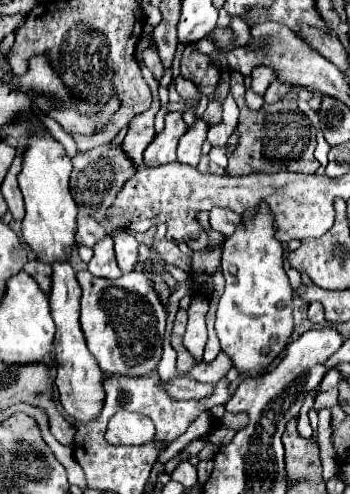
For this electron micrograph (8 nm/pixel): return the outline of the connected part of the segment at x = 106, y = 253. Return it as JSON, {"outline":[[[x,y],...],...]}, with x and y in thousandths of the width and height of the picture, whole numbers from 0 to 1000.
{"outline":[[[303,476],[269,496],[269,520],[251,532],[251,549],[274,561],[303,561],[303,565],[337,565],[349,557],[326,524],[326,488],[314,476]]]}

